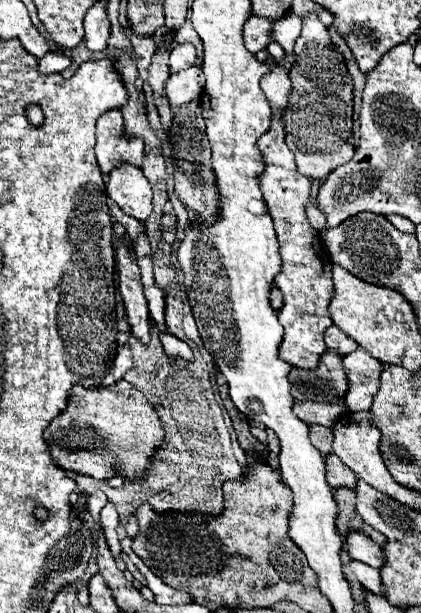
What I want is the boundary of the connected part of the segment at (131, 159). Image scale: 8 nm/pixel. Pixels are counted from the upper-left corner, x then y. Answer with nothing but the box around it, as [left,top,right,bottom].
[96,112,144,174]

